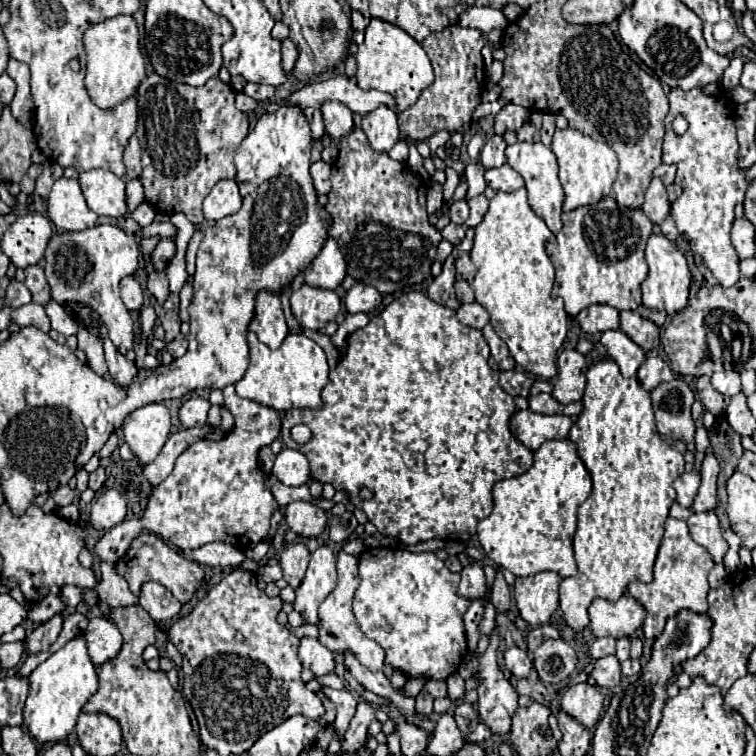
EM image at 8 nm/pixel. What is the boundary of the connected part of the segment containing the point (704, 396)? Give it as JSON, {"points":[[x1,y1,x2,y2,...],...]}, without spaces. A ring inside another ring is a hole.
{"points":[[701,376,701,378,697,380,697,394,699,394,699,400,703,402,705,410,709,410,709,412,715,414,715,416,723,414,725,408,729,406,729,396,719,394,719,392,711,386,709,376]]}

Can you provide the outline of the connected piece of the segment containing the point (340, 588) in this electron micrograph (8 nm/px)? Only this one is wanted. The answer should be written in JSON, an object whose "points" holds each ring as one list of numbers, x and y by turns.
{"points":[[339,552,337,556,337,572,339,572,339,580,335,590,323,600,323,604,319,606,319,642,323,646,327,646,331,652,353,652,353,656,357,656,357,660,367,666,369,670,381,670,383,668,383,660,385,660,385,650,369,640,361,628,355,622,355,616,351,612,351,600,355,590,359,588,359,574,357,574,357,558,345,552]]}

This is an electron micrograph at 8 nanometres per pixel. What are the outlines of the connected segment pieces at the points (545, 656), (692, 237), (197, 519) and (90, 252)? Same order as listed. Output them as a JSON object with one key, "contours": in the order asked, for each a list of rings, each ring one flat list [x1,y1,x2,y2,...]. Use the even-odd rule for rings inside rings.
{"contours":[[[545,640,533,652,533,666,543,684,559,684,575,670,577,652,565,640]],[[673,88,669,92,671,110,665,118,665,142,663,162,677,164,675,184,683,188,683,194,671,204,671,216,677,230,689,242,695,264,709,284,733,286,741,278,739,256,729,242,729,230,733,222,733,208,741,204,747,190,745,172,737,170,737,138,735,138,735,114,725,96,707,96,699,88,683,92],[677,114,683,114,689,122,689,130,677,136,671,122]],[[233,386,223,388,223,396,224,406,234,416,235,428,225,438,221,438,219,442,211,442,211,440,203,438,203,440,197,440,185,452,179,454,173,472,157,488,153,488,143,516,131,518,131,520,125,520,121,524,113,526,97,542,95,552,103,562,115,564,117,560,121,560,121,556,125,556,125,552,129,550,131,540,135,540,143,530,149,530,149,532,161,536,163,540,175,544,177,548,199,548,199,546,213,542,213,540,223,540,223,542,229,542,229,544,235,544,235,546,247,544,247,548,249,548,251,544,265,540,265,536,269,532,271,516,279,508,279,504,273,498,271,490,265,486,265,474,259,468,257,454,259,454,259,448,263,448,265,444,271,444,279,436,281,414,275,408,257,404,255,400,239,398,235,394]],[[97,224,81,232,55,234,43,256,43,270,51,288,51,298,57,304,67,306,77,302,89,306,95,318,107,328,109,340,121,354,133,348,133,320,119,298,119,282,125,276,135,276,139,270,139,246,133,236,127,236,113,224]]]}

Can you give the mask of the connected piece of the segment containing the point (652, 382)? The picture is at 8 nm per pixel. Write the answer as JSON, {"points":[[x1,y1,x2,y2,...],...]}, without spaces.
{"points":[[651,354,651,356,647,356,645,362,641,364,641,368,639,368,639,372,637,372,637,378,639,378,641,386,651,392,657,384,669,382,669,380,673,378,673,374,671,374,669,364,667,364,661,356]]}

